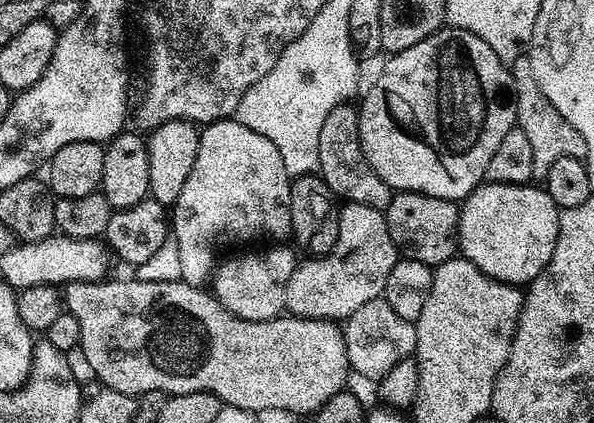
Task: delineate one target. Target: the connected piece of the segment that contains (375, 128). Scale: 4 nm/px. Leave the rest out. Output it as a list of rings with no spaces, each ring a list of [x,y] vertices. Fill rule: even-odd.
[[[445,26],[439,31],[435,31],[426,41],[418,41],[418,45],[410,45],[410,49],[402,49],[387,56],[388,60],[384,63],[384,68],[380,71],[380,76],[372,83],[372,88],[364,95],[360,107],[358,103],[358,118],[360,121],[360,144],[362,153],[366,161],[386,181],[386,185],[396,191],[417,191],[430,197],[442,197],[453,201],[463,201],[468,194],[475,191],[486,179],[486,165],[490,165],[490,157],[494,157],[494,152],[498,150],[498,144],[502,142],[502,137],[510,133],[510,129],[517,126],[516,122],[516,97],[514,94],[514,84],[512,72],[509,64],[503,63],[482,41],[482,37],[474,37],[474,33],[466,33],[457,27]]]

